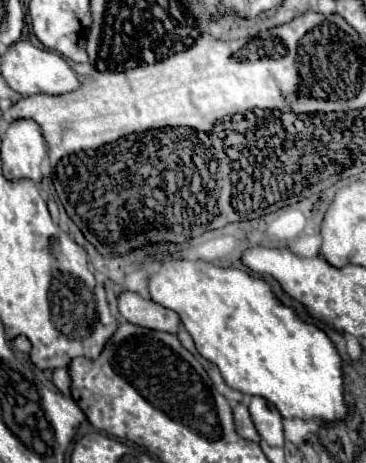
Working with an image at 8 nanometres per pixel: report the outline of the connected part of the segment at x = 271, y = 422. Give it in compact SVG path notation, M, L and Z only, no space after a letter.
M252 396L252 402L248 408L250 408L252 420L254 420L254 426L260 434L260 438L264 442L268 442L270 446L284 446L282 416L276 410L276 406L272 406L262 396Z

